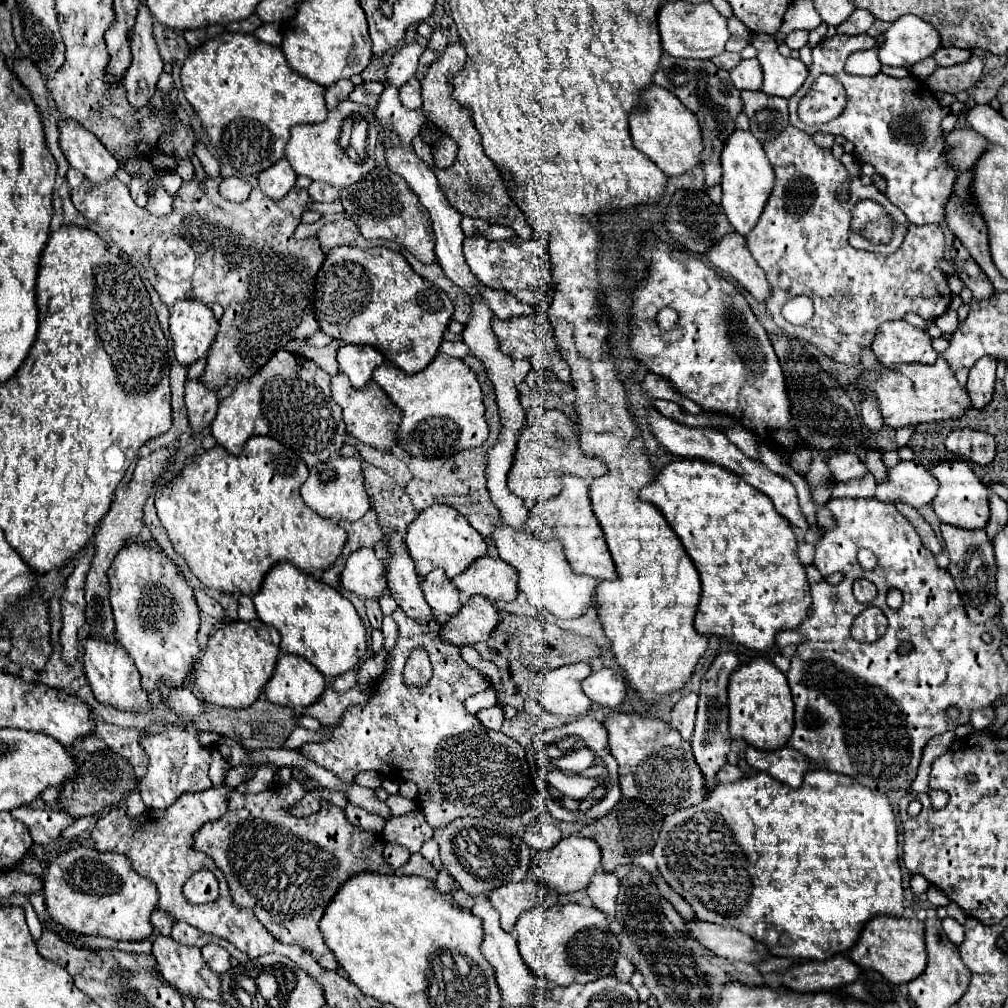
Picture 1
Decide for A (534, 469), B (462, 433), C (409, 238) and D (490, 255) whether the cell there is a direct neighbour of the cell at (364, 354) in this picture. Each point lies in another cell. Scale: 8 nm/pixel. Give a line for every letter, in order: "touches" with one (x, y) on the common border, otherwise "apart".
A: apart
B: touches (376, 367)
C: apart
D: apart

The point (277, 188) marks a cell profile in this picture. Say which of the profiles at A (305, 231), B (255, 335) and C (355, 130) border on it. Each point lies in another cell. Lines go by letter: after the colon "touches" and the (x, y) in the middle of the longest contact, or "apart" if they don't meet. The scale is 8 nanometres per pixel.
A: apart
B: touches (267, 195)
C: touches (291, 165)

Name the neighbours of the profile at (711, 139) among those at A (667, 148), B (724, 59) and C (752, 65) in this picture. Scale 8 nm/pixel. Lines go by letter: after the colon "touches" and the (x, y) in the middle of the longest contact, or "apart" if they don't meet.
A: touches (691, 112)
B: touches (720, 66)
C: touches (732, 82)

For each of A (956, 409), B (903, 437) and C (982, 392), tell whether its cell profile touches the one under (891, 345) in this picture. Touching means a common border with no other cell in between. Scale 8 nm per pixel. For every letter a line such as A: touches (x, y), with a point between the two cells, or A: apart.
A: touches (910, 363)
B: apart
C: apart

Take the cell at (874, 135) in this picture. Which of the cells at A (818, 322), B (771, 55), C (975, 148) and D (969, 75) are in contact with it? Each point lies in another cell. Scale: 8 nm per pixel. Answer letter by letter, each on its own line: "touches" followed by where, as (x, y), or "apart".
A: touches (904, 213)
B: touches (801, 85)
C: touches (945, 156)
D: touches (930, 88)

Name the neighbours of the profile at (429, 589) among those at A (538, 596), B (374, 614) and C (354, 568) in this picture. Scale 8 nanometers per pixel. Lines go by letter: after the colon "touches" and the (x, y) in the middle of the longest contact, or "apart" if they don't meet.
A: apart
B: apart
C: apart

